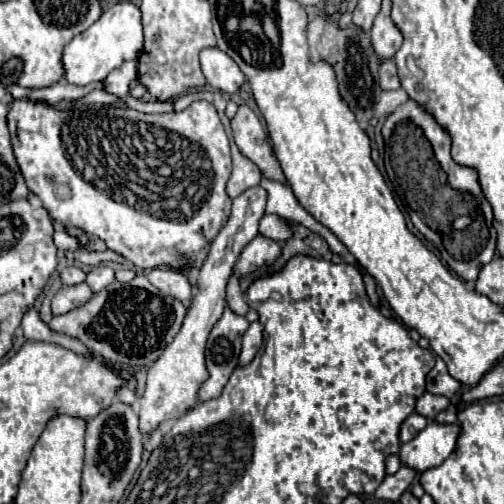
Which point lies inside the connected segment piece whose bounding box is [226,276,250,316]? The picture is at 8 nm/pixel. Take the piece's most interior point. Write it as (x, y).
(235, 298)

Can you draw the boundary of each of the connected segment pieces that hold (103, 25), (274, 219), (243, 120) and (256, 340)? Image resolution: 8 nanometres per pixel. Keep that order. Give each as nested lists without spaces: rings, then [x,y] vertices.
[[[118,2],[108,8],[88,30],[72,38],[62,52],[64,78],[68,84],[86,86],[90,82],[106,80],[106,76],[126,60],[136,60],[142,52],[144,34],[140,22],[140,8],[132,2]]]
[[[266,214],[262,220],[260,220],[260,234],[270,238],[270,240],[276,240],[276,242],[284,242],[288,240],[288,226],[284,226],[286,220],[282,220],[280,216],[272,216],[272,214]]]
[[[240,104],[238,112],[230,120],[230,126],[232,126],[232,134],[234,134],[234,140],[240,148],[240,152],[244,156],[248,156],[262,170],[262,174],[266,178],[284,184],[286,178],[266,142],[266,132],[264,132],[258,116],[246,104]]]
[[[252,322],[250,328],[244,332],[238,366],[246,366],[246,364],[250,364],[254,360],[254,356],[258,354],[260,346],[262,346],[262,332],[264,332],[264,328],[262,328],[260,322]]]

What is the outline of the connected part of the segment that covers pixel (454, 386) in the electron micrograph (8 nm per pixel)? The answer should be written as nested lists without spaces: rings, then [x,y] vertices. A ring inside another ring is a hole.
[[[436,358],[436,366],[428,372],[426,390],[432,394],[442,394],[446,398],[452,398],[460,390],[460,382],[448,374],[446,362],[442,358]]]

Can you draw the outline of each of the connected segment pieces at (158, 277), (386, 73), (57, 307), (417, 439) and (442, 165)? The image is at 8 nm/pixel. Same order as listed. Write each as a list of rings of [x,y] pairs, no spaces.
[[[154,268],[148,272],[148,280],[162,292],[176,300],[180,300],[184,306],[190,304],[192,298],[192,286],[184,272],[170,270],[170,268]]]
[[[384,60],[380,64],[380,86],[382,86],[382,90],[396,90],[396,88],[400,88],[394,60]]]
[[[86,282],[76,286],[62,286],[58,294],[52,298],[52,312],[54,314],[66,314],[82,304],[86,304],[92,298],[92,290]]]
[[[430,422],[410,442],[402,444],[400,460],[404,466],[414,468],[416,472],[440,466],[454,452],[458,434],[460,434],[458,422],[456,424]]]
[[[408,100],[394,110],[385,121],[381,133],[390,148],[392,167],[386,166],[387,176],[394,184],[394,191],[400,196],[414,228],[438,248],[442,260],[460,278],[474,282],[480,268],[496,254],[492,208],[482,194],[478,172],[452,160],[450,134],[424,106],[414,100]]]

